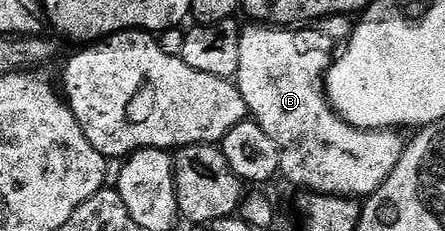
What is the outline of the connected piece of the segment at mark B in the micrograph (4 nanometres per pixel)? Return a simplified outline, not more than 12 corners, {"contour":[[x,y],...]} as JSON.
{"contour":[[343,18],[252,23],[237,83],[308,193],[370,198],[405,140],[354,128],[325,81]]}

